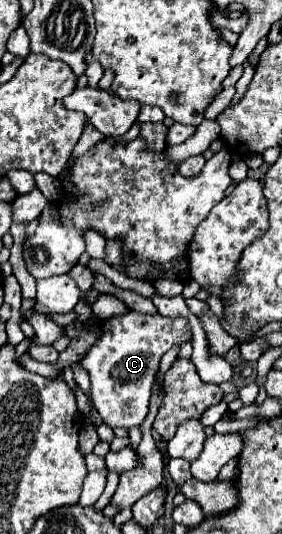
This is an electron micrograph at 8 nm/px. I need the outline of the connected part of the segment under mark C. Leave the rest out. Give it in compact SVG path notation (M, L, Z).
M127 312L117 314L99 324L101 336L79 360L89 372L93 404L103 422L111 428L133 428L141 424L149 412L149 398L161 356L173 346L191 342L191 328L187 318L167 318L161 314Z

